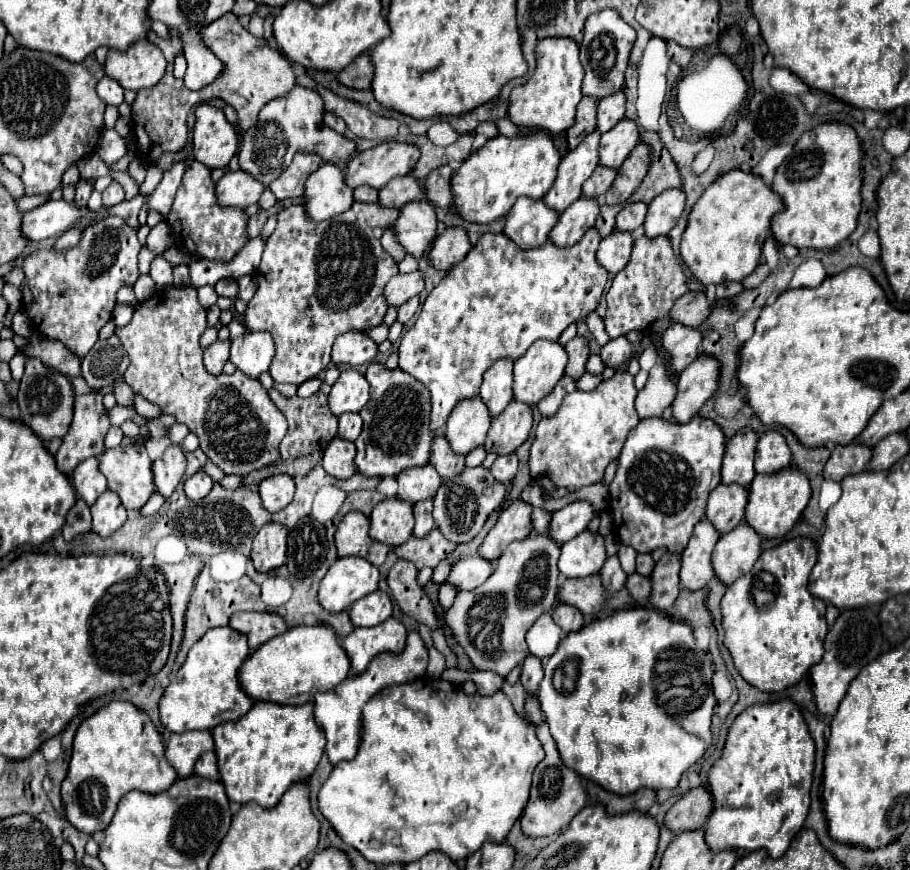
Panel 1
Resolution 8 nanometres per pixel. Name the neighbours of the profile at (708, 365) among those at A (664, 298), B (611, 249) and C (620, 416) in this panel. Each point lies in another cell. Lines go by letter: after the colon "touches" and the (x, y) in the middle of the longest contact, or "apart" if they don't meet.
A: apart
B: apart
C: apart

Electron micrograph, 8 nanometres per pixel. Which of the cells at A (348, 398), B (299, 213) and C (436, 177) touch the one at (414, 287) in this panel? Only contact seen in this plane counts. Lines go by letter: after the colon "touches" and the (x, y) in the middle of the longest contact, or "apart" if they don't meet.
A: apart
B: touches (384, 289)
C: apart

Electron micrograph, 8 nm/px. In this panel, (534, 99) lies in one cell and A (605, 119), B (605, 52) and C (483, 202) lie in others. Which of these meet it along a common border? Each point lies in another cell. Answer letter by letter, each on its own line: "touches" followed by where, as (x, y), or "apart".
A: apart
B: touches (582, 68)
C: touches (542, 130)

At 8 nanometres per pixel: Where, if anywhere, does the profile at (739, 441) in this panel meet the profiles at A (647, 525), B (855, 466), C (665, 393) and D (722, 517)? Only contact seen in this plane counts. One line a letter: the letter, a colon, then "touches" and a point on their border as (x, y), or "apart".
A: touches (721, 461)
B: apart
C: apart
D: touches (734, 482)

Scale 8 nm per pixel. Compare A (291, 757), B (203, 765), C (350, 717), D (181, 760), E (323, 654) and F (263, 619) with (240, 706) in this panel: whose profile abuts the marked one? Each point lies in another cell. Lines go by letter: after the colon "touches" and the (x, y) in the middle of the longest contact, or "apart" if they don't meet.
A: touches (234, 720)
B: apart
C: apart
D: touches (190, 730)
E: touches (239, 678)
F: touches (245, 636)

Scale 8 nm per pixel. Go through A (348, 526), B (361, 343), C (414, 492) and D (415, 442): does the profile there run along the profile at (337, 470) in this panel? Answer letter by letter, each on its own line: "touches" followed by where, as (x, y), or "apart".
A: apart
B: apart
C: apart
D: touches (355, 456)

